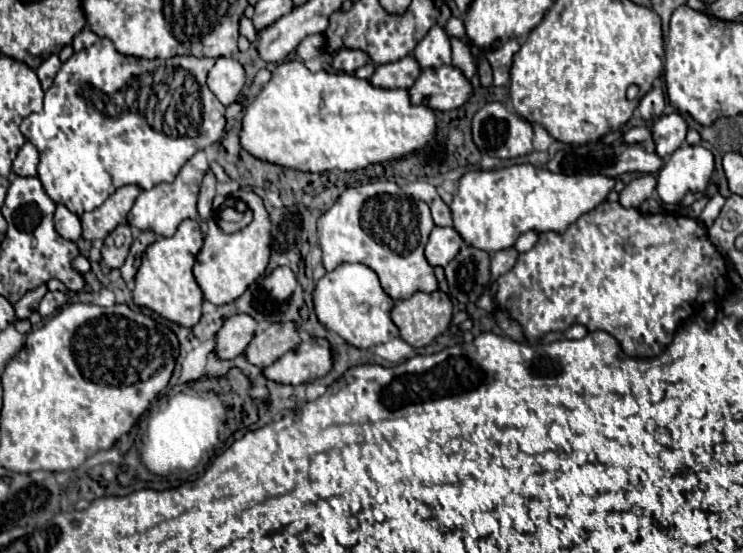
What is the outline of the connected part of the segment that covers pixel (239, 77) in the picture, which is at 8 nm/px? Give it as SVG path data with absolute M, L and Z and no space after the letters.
M216 58L216 64L208 72L208 88L224 106L230 106L238 98L244 82L246 74L236 58Z

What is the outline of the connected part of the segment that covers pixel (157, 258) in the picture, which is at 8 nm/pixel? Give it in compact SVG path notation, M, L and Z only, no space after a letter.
M184 220L176 234L170 238L156 240L142 258L142 266L136 274L136 288L132 292L134 304L154 310L166 320L172 320L180 326L196 326L202 316L202 290L192 274L196 256L204 244L204 234L196 220Z

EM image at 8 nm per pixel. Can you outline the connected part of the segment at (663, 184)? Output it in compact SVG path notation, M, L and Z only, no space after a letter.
M680 146L658 174L656 194L666 204L678 204L686 192L704 192L712 182L714 156L704 146Z

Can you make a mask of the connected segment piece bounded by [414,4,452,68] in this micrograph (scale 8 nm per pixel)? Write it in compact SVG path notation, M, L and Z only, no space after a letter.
M443 4L440 10L438 26L430 30L414 50L414 56L418 58L422 68L440 68L444 64L450 64L450 58L452 58L450 38L444 32L444 26L452 14L447 4Z

